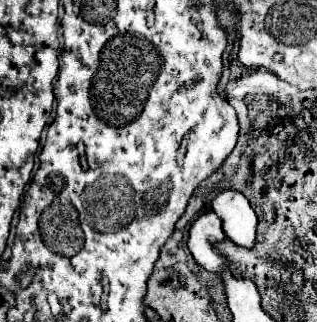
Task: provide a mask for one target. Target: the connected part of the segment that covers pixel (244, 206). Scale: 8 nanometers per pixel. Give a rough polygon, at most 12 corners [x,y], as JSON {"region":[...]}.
{"region":[[222,190],[212,210],[224,234],[254,246],[256,212],[238,190]]}

